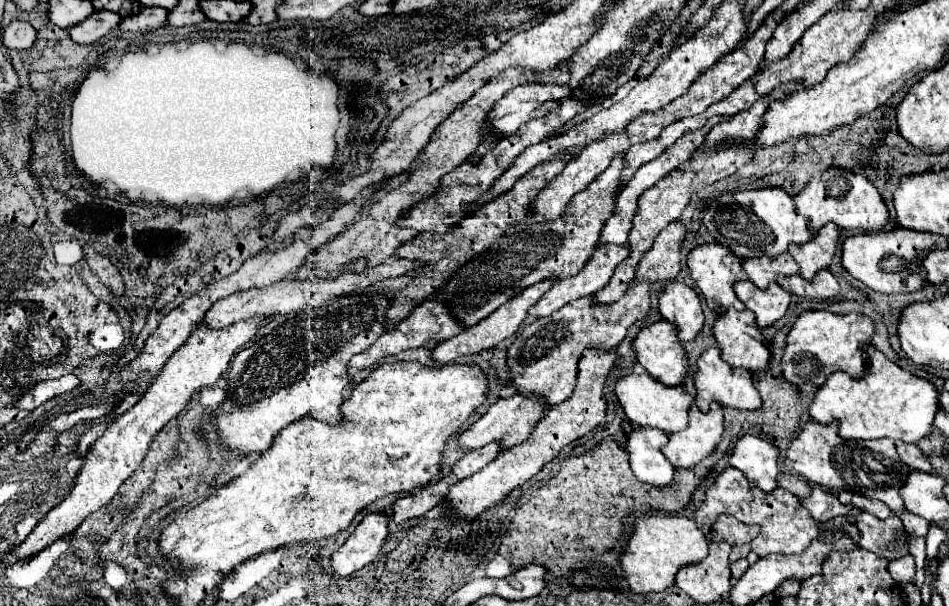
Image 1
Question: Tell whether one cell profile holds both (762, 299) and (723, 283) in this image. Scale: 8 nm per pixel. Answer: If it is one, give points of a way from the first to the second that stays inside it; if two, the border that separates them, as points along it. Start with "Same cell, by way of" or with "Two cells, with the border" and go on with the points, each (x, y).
Two cells, with the border (746, 309), (745, 304), (743, 304), (743, 302), (741, 302), (741, 300), (737, 298), (734, 287), (737, 282), (749, 279)

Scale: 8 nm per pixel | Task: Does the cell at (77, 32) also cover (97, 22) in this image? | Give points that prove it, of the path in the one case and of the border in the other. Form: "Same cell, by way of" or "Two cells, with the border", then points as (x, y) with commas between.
Same cell, by way of (87, 28)

